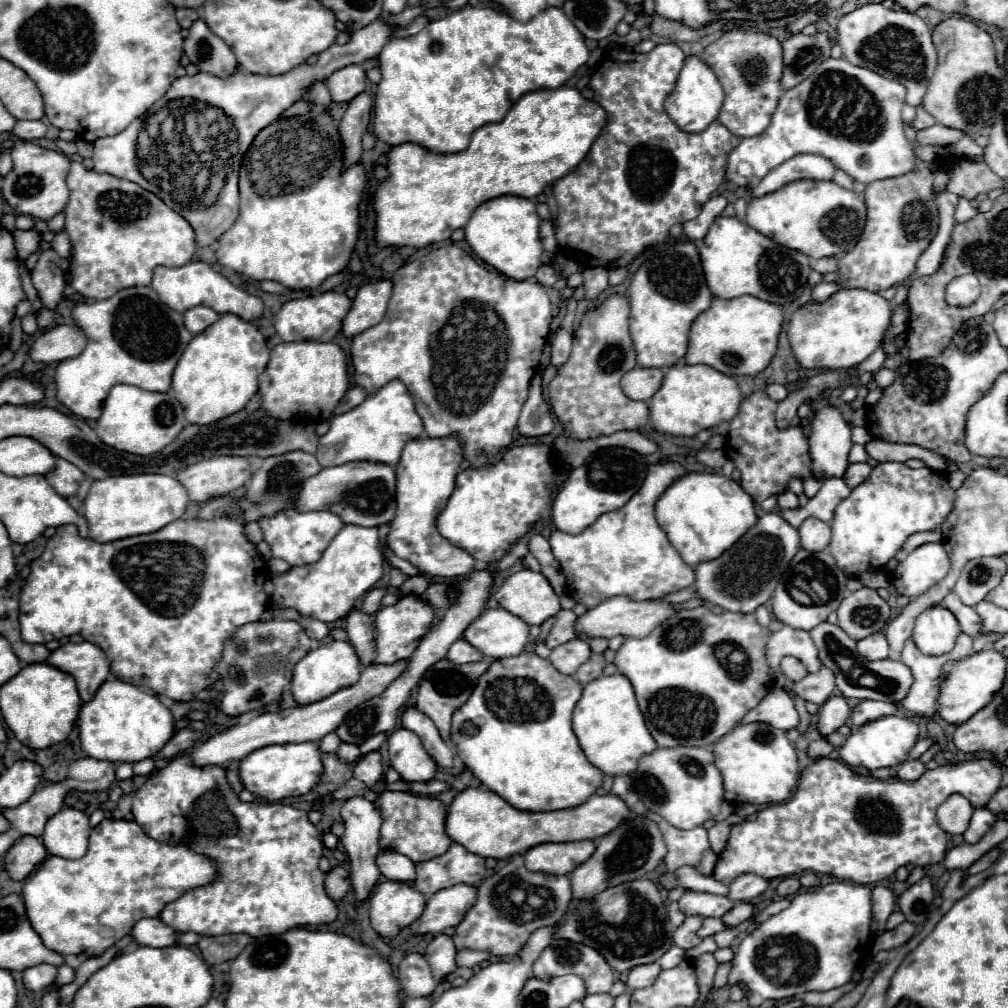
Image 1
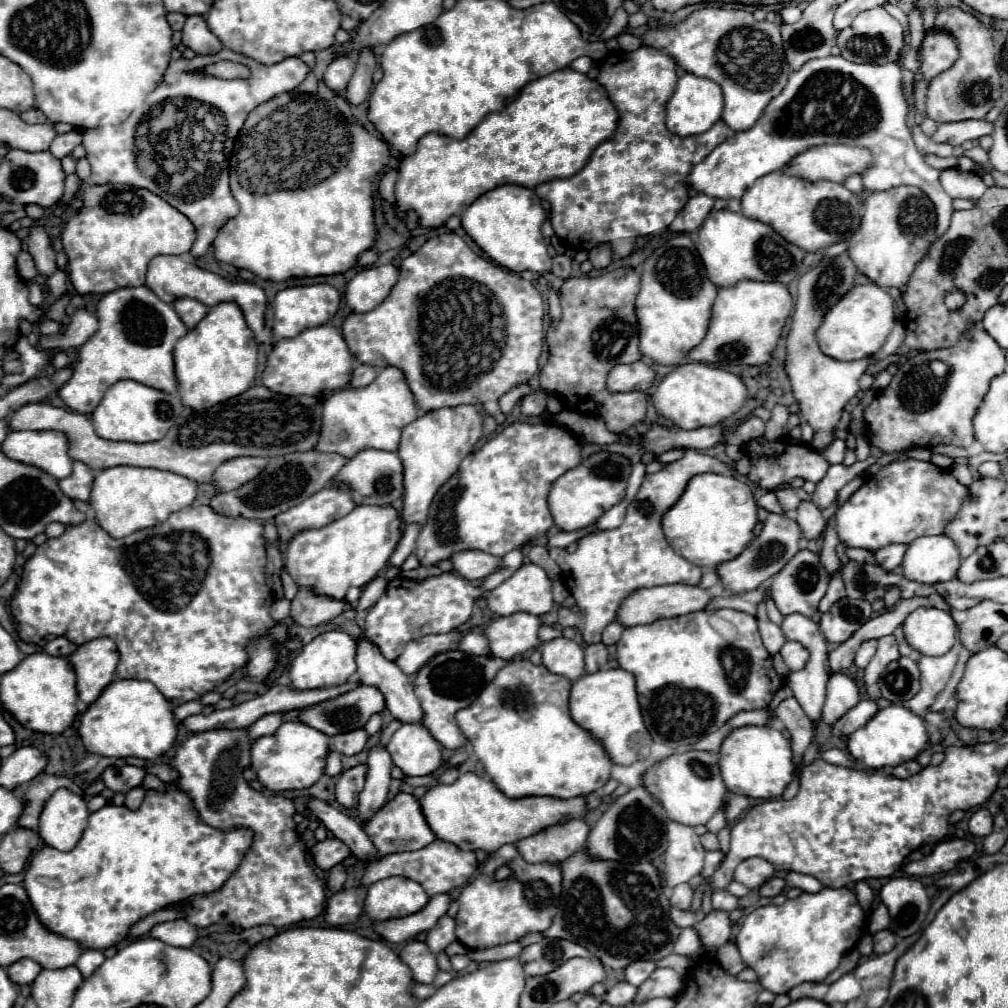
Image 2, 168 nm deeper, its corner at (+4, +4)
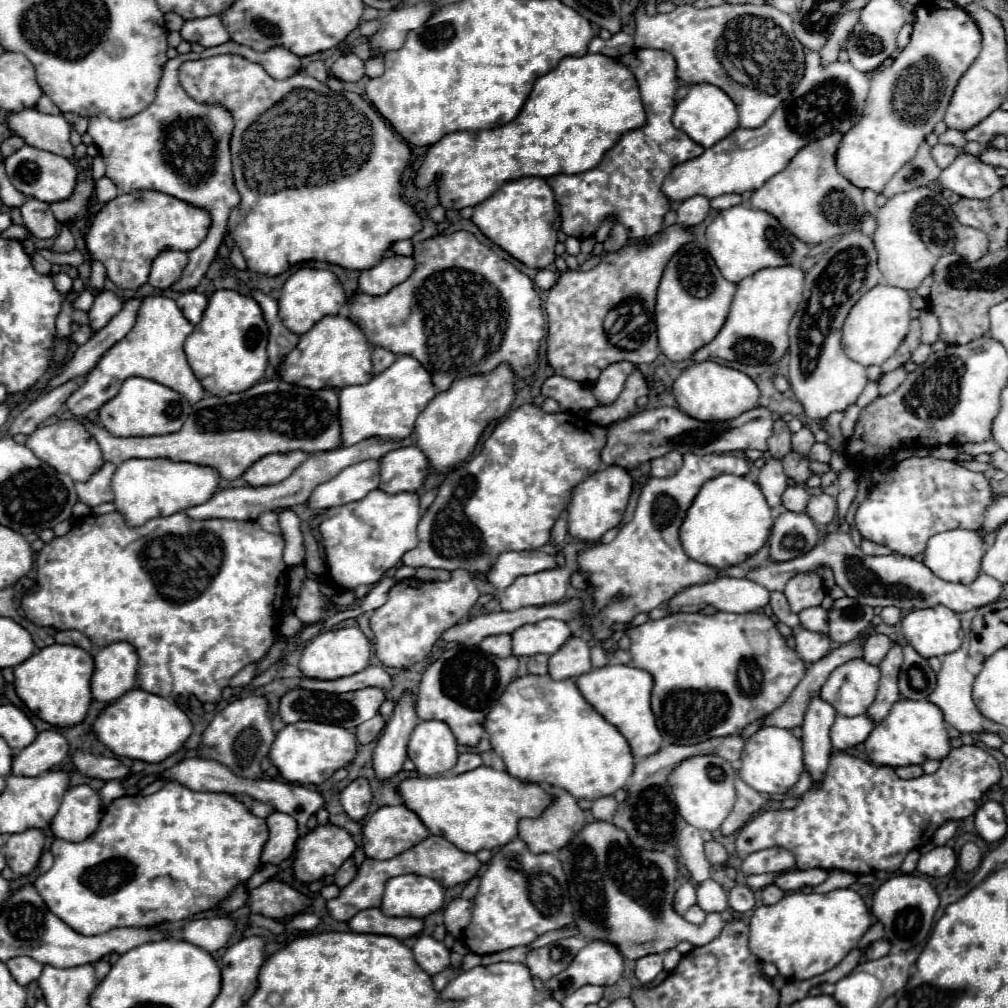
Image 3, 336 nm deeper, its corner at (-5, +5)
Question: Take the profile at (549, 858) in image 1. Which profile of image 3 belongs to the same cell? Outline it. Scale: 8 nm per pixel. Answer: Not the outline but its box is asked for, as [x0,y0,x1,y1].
[518,788,584,854]

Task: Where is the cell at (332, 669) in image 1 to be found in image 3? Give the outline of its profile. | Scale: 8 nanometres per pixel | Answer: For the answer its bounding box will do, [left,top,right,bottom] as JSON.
[300,626,372,680]

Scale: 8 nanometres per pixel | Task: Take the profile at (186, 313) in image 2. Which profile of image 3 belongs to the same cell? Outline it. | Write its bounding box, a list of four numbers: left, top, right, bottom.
[176,290,208,326]

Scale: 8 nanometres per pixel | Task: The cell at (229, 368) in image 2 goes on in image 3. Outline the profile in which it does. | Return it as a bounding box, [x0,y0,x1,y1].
[184,290,268,396]

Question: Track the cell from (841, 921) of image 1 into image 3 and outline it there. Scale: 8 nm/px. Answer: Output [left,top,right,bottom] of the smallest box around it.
[750,888,872,980]

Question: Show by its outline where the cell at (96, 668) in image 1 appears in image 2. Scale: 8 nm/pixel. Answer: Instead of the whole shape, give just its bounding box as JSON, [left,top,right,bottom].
[69,637,119,705]

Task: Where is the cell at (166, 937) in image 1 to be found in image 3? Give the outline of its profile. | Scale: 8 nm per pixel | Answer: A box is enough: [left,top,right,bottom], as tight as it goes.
[182,914,236,952]

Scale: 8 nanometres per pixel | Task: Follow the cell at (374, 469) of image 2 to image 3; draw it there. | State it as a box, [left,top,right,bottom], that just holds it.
[380,446,430,494]

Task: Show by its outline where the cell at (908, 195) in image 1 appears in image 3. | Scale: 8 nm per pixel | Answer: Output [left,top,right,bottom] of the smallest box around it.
[872,188,988,290]

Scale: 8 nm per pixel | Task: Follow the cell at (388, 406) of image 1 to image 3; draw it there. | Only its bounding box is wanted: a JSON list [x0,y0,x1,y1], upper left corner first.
[340,356,438,446]

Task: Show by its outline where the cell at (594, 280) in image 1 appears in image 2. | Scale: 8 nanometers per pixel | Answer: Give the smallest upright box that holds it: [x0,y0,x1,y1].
[589,245,611,269]

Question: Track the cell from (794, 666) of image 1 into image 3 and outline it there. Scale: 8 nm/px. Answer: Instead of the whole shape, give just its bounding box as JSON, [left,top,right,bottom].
[796,628,830,664]

